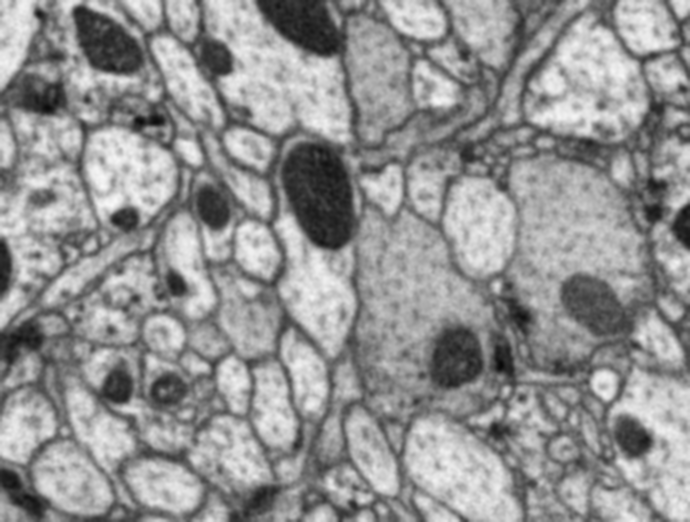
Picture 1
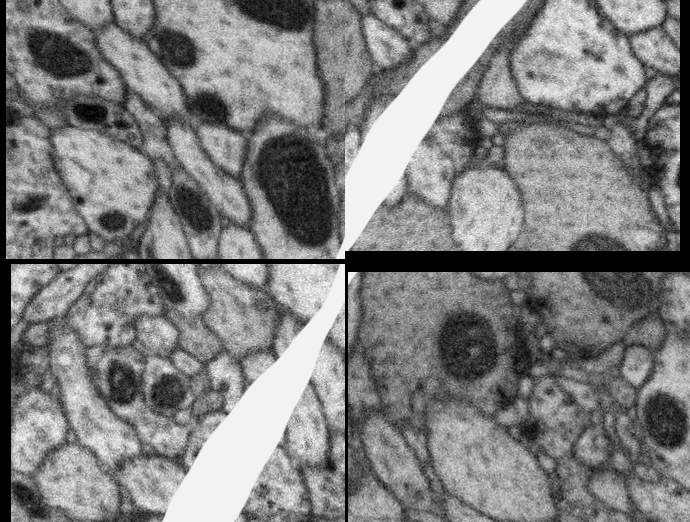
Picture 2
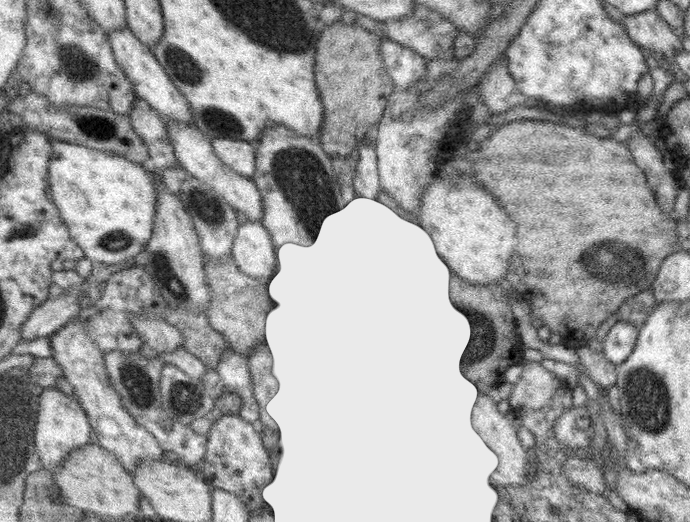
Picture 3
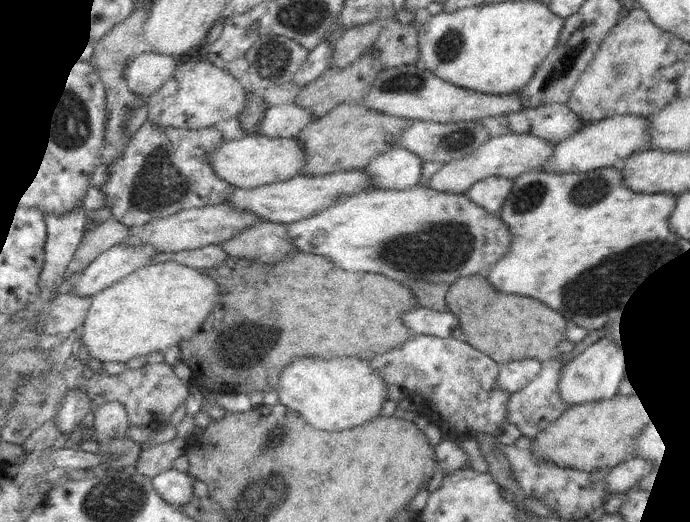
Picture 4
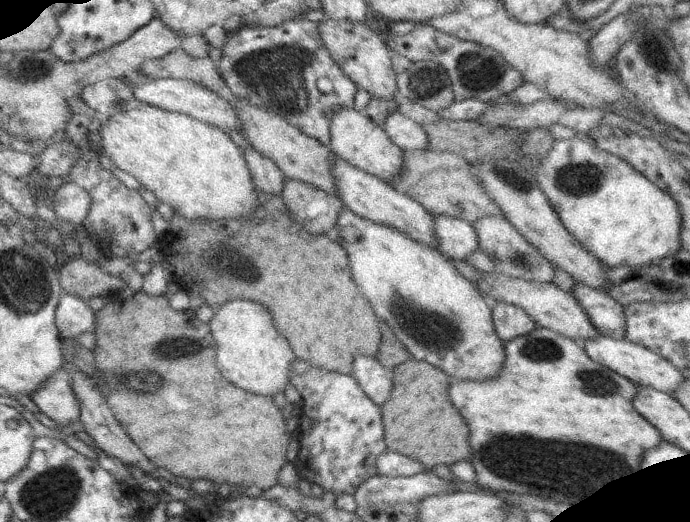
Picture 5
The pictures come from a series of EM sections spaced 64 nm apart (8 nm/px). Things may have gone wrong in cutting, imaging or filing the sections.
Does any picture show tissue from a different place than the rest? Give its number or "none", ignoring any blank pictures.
none

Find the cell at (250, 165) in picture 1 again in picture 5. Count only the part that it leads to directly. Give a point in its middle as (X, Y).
(507, 322)

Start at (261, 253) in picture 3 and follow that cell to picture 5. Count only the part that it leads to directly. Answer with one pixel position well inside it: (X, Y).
(455, 238)

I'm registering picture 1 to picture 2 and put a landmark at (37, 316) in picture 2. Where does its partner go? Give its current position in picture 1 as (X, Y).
(38, 307)

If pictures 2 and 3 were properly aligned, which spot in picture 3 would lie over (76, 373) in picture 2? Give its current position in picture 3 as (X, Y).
(93, 382)

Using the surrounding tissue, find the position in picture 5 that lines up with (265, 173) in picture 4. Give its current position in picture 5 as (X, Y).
(357, 150)

